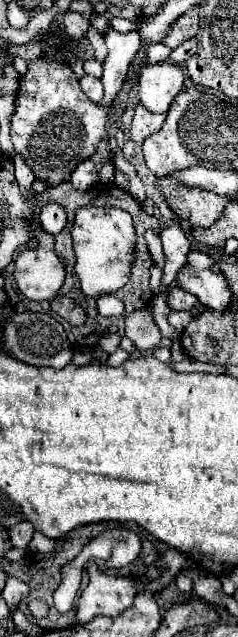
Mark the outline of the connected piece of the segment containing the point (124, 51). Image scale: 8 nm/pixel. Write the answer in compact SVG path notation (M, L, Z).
M111 27L105 33L105 43L107 43L107 57L105 57L107 61L103 63L103 77L101 77L105 87L105 97L101 99L101 105L113 103L117 93L121 91L133 55L139 49L139 33L137 31L119 33Z

